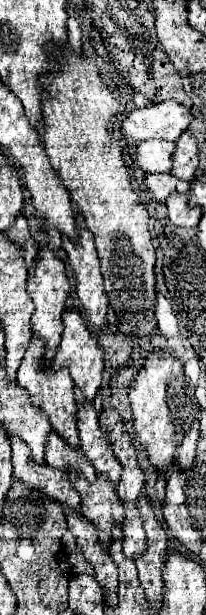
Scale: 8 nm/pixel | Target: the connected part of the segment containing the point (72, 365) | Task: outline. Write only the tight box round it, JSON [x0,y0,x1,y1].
[52,310,104,400]

